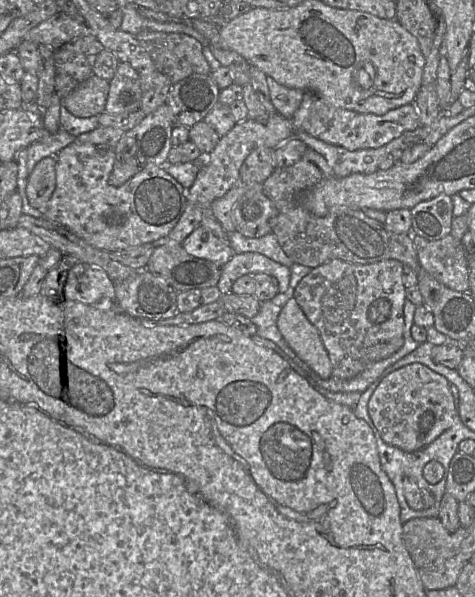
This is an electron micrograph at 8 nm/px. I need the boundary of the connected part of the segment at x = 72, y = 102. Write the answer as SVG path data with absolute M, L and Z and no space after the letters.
M93 74L63 98L63 105L77 117L101 115L105 112L109 90L110 81Z

